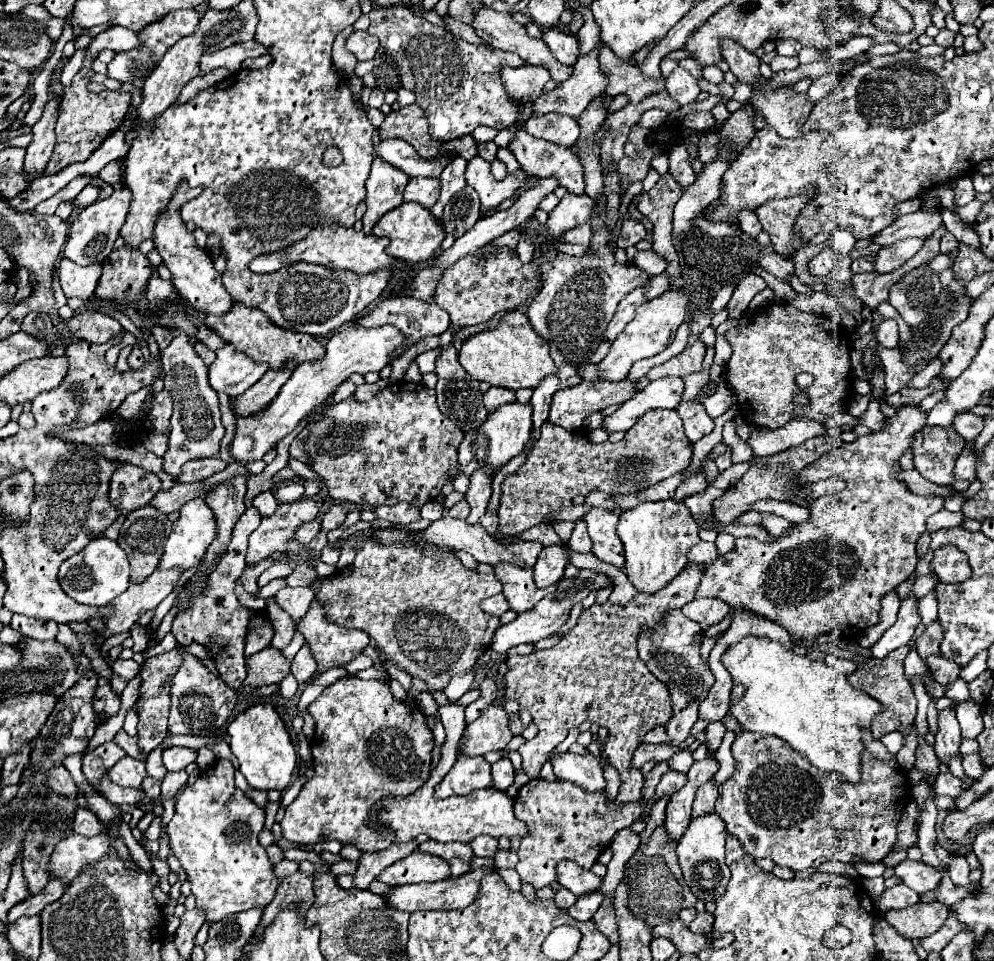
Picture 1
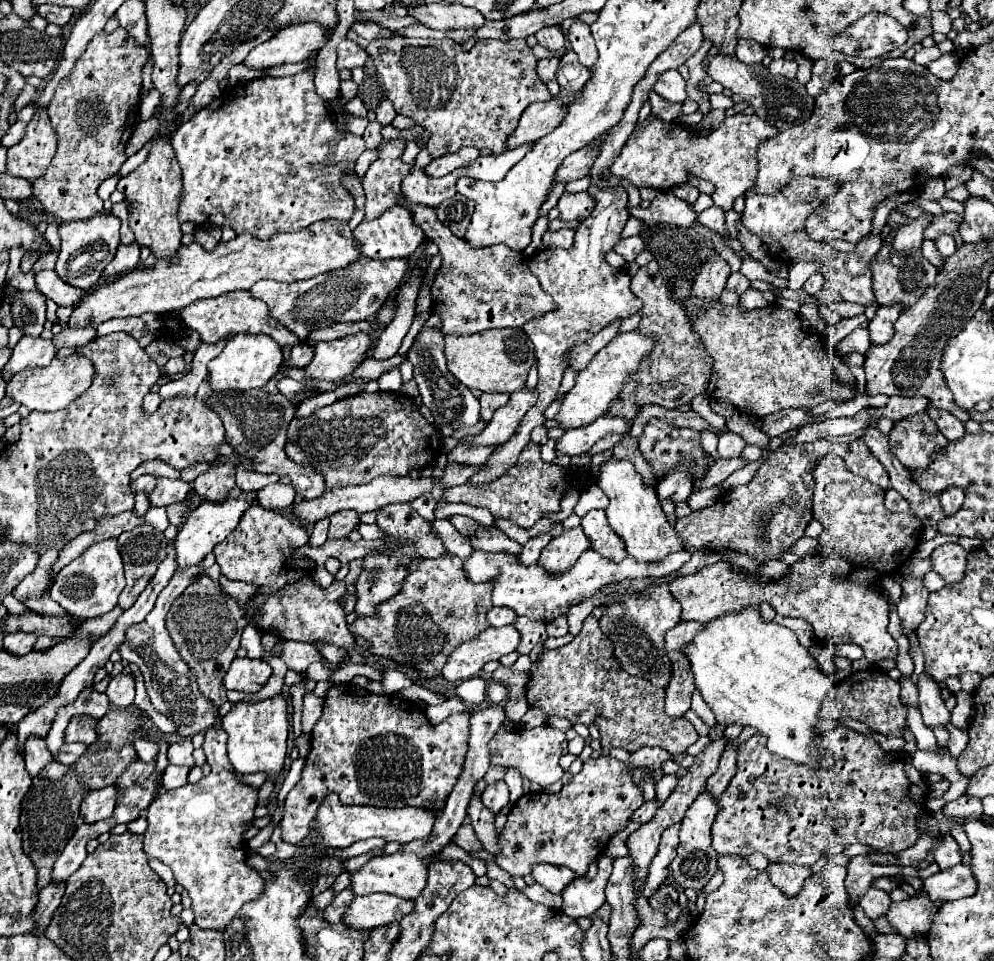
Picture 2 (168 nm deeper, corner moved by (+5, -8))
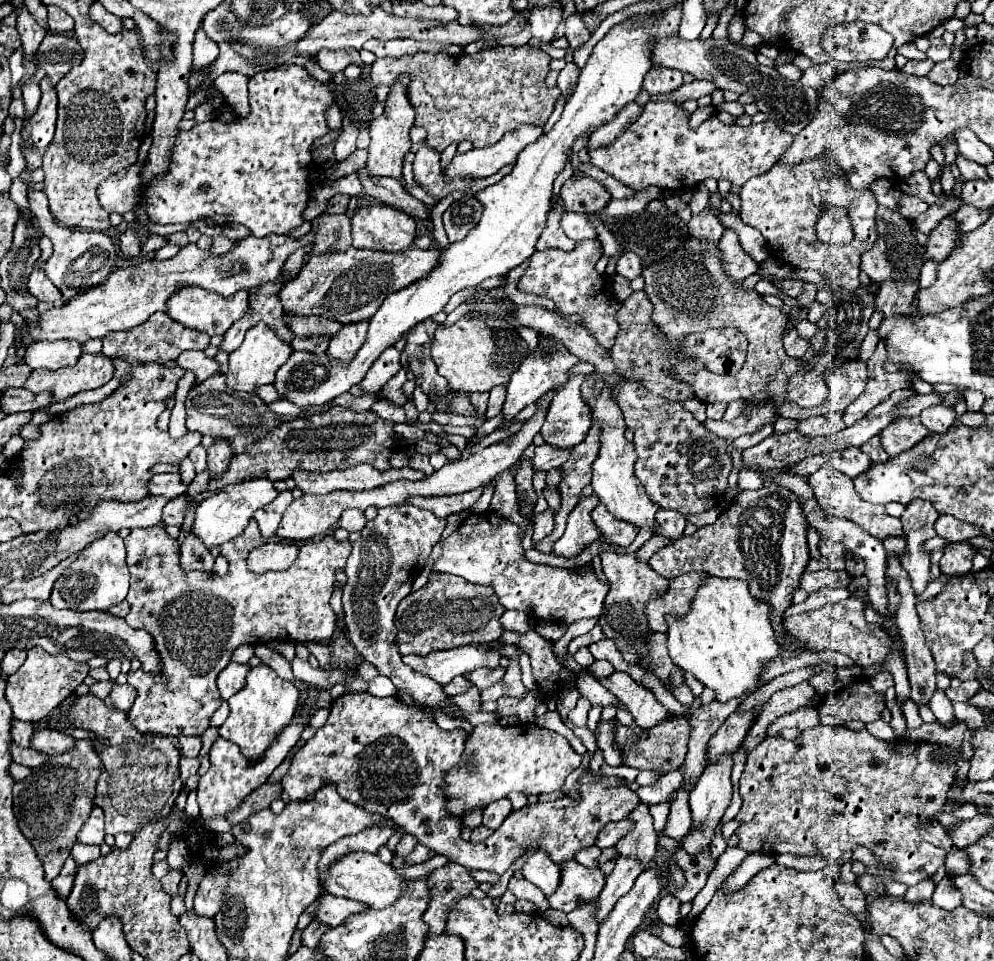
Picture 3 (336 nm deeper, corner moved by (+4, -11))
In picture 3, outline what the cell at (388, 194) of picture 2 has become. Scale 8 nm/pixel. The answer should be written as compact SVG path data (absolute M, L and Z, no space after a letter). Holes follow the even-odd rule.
M408 74L400 76L390 86L390 92L386 98L386 108L384 108L382 116L378 116L370 122L370 146L368 146L370 154L368 154L366 168L374 176L390 176L396 180L402 178L402 160L408 154L410 144L412 144L408 132L410 132L410 128L414 124L414 116L416 116L410 100L408 100L408 84L410 84L410 76Z

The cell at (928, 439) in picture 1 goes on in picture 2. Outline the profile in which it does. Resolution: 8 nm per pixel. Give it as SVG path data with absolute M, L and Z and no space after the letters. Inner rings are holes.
M927 411L895 421L889 433L889 445L893 449L893 455L909 471L925 471L931 463L931 455L943 453L947 443L949 441L937 429Z

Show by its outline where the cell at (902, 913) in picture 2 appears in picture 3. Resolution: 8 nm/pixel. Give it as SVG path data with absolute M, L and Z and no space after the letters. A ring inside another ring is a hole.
M928 878L916 886L910 886L904 894L904 900L928 900L932 896L932 892L934 892L934 882L932 882L932 878Z

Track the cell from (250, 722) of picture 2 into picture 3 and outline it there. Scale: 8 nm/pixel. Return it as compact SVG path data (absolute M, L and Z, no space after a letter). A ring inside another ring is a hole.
M258 664L248 672L246 686L238 694L228 698L230 714L226 722L220 726L220 736L238 744L244 756L250 756L252 760L260 758L266 752L266 748L276 740L276 734L294 716L298 700L300 692L292 682L278 678L276 672L266 664Z

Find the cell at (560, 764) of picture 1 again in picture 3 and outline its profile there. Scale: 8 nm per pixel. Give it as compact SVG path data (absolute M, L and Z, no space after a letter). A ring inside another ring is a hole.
M480 724L468 736L458 764L446 772L446 812L454 818L462 818L490 802L506 798L512 790L524 794L562 790L564 780L580 766L580 760L580 754L572 750L568 740L548 728L536 724ZM468 756L474 756L472 764L468 764Z

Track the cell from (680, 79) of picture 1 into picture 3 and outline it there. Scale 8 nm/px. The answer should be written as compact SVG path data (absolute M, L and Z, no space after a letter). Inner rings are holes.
M650 68L650 72L644 76L644 90L652 96L672 92L680 86L682 86L682 72L678 72L678 70Z

